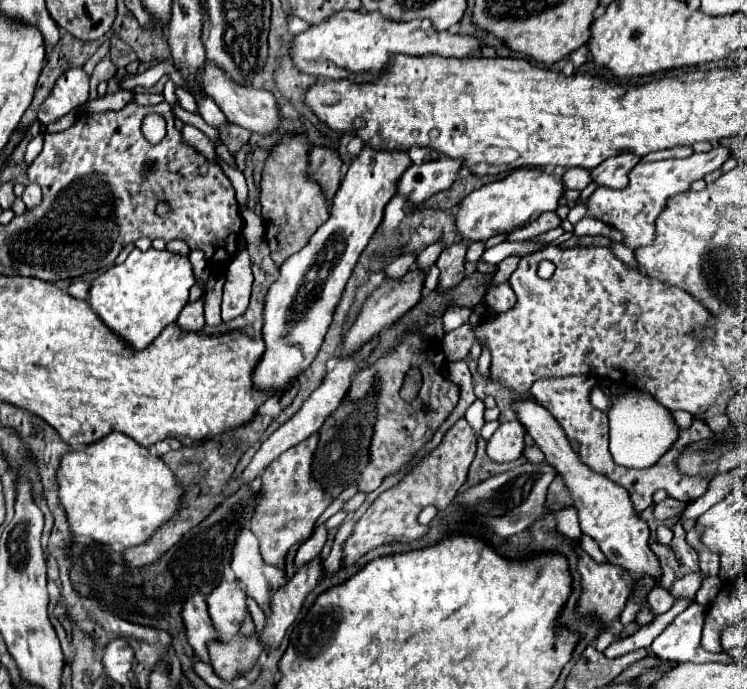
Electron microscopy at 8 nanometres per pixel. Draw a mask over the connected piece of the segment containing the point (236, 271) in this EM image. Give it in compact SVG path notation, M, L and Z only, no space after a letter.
M241 249L239 257L235 257L235 261L231 261L231 265L227 267L227 281L223 287L221 305L223 321L231 321L245 313L251 295L251 283L253 283L251 257L247 249Z

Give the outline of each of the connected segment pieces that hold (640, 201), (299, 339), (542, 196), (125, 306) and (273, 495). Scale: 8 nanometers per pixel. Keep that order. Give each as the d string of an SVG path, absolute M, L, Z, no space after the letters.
M715 147L711 149L709 153L693 153L691 157L687 159L665 159L665 161L655 161L655 163L637 163L631 173L629 173L629 185L625 189L607 189L607 187L597 187L593 191L593 195L587 199L587 215L593 217L593 219L599 219L603 221L605 225L617 229L623 233L623 243L629 247L629 249L641 249L641 247L647 247L655 241L655 219L657 215L661 213L663 205L667 203L669 195L679 195L679 193L685 193L691 189L691 183L697 181L697 179L703 179L707 173L719 169L729 157L729 149L725 147Z
M363 147L361 155L349 165L341 181L329 219L309 237L307 245L285 259L279 267L277 281L269 287L263 309L265 353L253 371L253 387L263 393L281 393L287 389L315 359L333 313L341 301L345 285L357 265L363 249L383 221L383 209L395 193L395 181L411 165L407 153L377 153Z
M515 169L505 179L487 183L469 193L455 215L455 227L465 241L485 241L497 233L511 233L523 229L529 221L545 211L555 211L561 193L565 191L559 177L545 173L543 169Z
M153 247L147 249L147 251L133 249L123 263L113 265L111 269L101 273L91 283L89 305L99 315L99 319L111 329L111 333L115 333L123 341L125 347L145 349L167 325L175 323L175 319L179 317L181 309L185 307L185 303L189 299L189 289L193 285L195 285L193 269L191 269L191 263L189 263L187 257L175 255L175 253L169 253L169 251L157 251Z
M313 433L299 445L281 453L263 473L263 485L257 497L257 507L251 517L251 531L259 539L261 557L265 563L285 567L285 555L293 545L305 543L321 513L329 507L333 497L313 477L313 459L319 443L319 433Z

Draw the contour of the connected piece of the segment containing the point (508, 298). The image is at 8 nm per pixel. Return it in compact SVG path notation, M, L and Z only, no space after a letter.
M501 283L501 285L491 285L485 295L483 295L485 307L493 309L495 313L503 313L507 309L511 309L511 305L515 305L515 293L511 289L509 283Z

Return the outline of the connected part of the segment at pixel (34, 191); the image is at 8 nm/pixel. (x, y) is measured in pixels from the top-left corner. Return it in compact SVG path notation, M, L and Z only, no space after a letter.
M35 183L27 185L25 191L23 191L23 195L21 195L21 199L27 205L27 209L37 207L41 203L41 189L39 189L39 185L35 185Z

